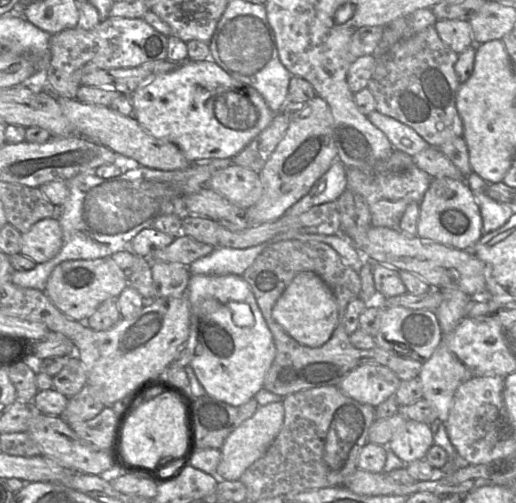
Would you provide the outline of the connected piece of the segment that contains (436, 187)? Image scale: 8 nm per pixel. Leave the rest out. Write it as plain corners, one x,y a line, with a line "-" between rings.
449,177
433,178
420,202
417,235
460,250
473,250
483,235
480,208
465,180

